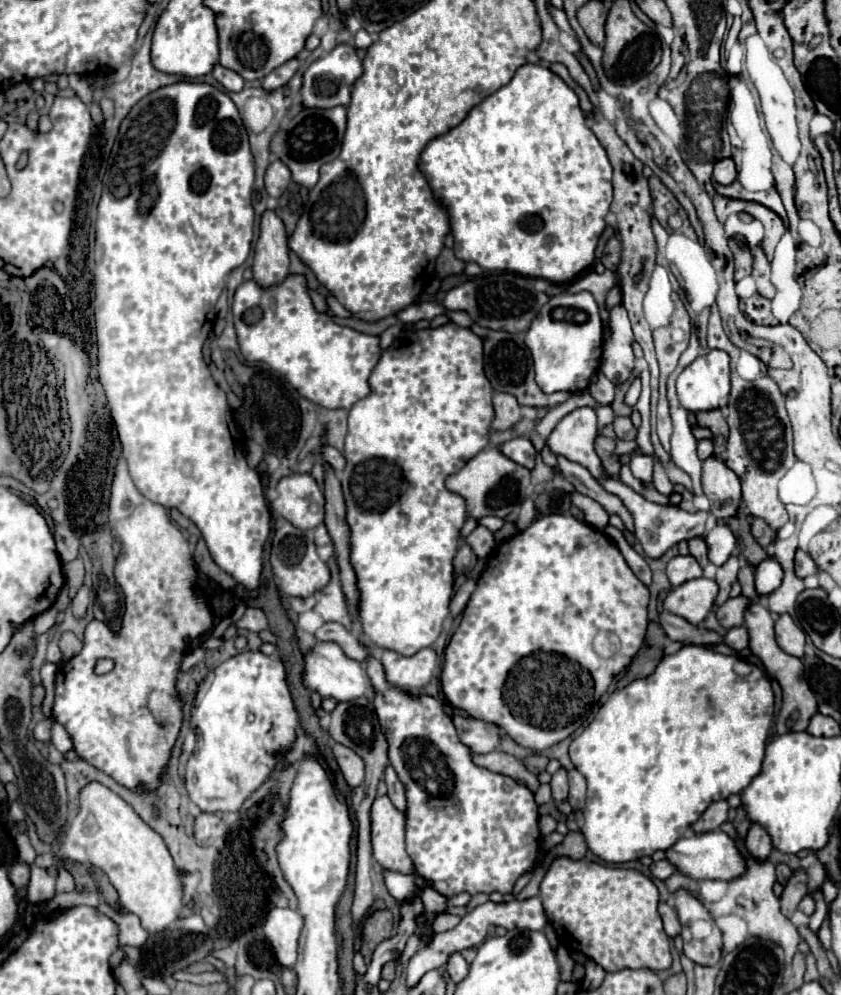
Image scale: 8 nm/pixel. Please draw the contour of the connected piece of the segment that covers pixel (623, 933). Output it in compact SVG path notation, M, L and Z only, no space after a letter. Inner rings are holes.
M557 858L541 882L541 902L549 924L557 932L561 944L569 950L579 950L587 958L593 958L605 972L617 972L619 968L649 968L665 970L671 966L669 936L663 932L663 922L657 912L659 892L655 884L637 870L603 866L589 860Z

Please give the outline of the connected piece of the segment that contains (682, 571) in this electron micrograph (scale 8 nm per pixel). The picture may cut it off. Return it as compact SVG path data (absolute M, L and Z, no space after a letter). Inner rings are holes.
M675 556L667 564L667 576L669 576L671 586L677 588L687 580L701 578L703 570L701 570L701 566L697 564L697 560L693 556Z

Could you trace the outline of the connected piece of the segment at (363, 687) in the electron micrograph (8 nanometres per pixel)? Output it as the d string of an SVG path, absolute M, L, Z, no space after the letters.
M317 642L305 654L303 684L309 692L317 692L321 698L335 698L337 702L349 702L349 700L361 698L367 692L369 678L365 674L363 664L347 658L335 642Z

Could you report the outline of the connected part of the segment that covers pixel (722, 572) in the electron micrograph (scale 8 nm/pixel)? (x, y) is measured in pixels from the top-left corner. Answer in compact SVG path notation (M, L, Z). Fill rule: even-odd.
M733 556L727 560L727 564L723 564L723 566L717 568L715 582L719 584L719 594L717 594L717 598L715 598L715 606L713 606L713 610L717 610L717 608L729 598L731 584L737 580L737 572L739 572L739 560L733 558Z

